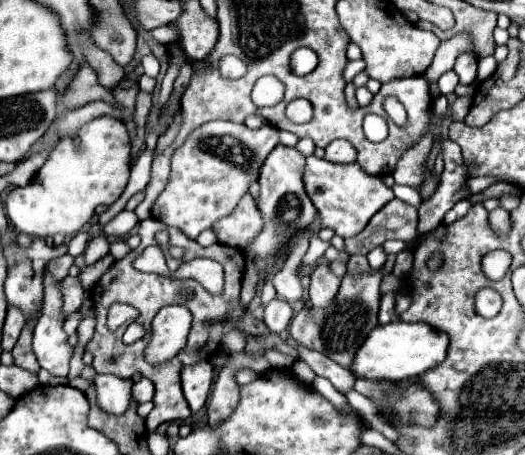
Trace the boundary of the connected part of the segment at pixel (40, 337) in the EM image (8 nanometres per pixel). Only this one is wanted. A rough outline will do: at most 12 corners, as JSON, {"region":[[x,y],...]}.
{"region":[[45,269],[43,315],[33,351],[43,369],[67,377],[73,347],[61,321],[59,281]]}

